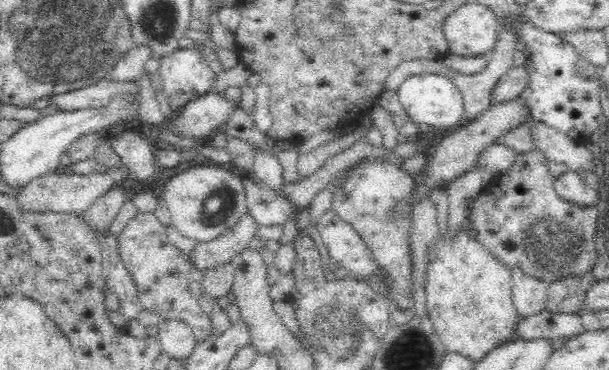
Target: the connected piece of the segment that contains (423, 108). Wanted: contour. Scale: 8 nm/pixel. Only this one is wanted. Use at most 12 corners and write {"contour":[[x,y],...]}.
{"contour":[[409,76],[395,93],[422,128],[457,128],[464,100],[451,79]]}

